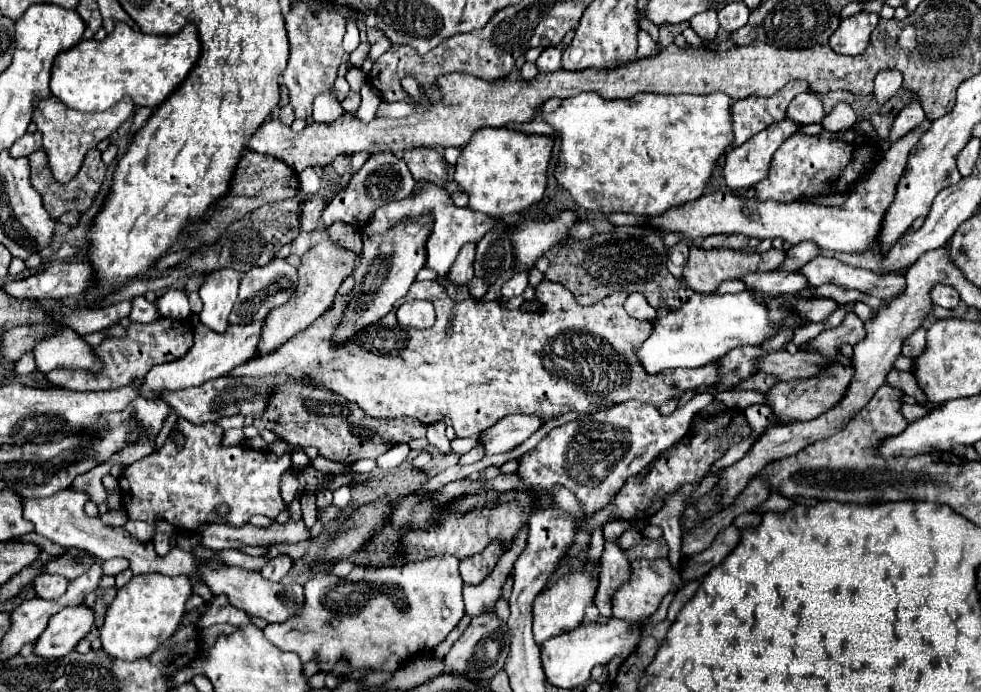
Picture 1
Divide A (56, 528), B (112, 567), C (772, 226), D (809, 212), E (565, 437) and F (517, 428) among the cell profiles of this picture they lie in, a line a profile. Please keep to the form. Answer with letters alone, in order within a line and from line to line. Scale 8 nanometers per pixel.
A
B
C D
E
F

